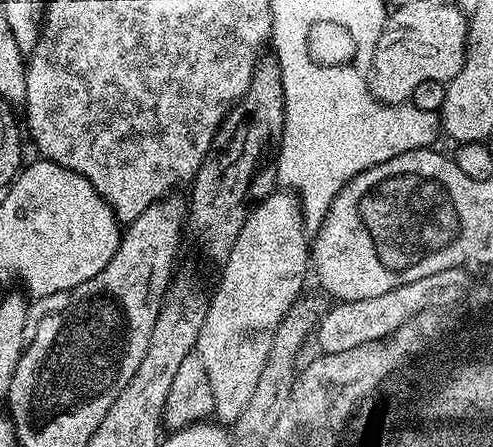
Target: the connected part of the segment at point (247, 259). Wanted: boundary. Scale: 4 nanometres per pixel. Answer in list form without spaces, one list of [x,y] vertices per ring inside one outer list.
[[[277,190],[253,207],[230,254],[222,261],[222,268],[224,273],[220,276],[220,285],[216,293],[211,293],[206,318],[202,322],[194,350],[202,358],[202,366],[206,366],[206,378],[210,378],[210,390],[214,390],[215,419],[227,426],[242,410],[246,410],[258,386],[262,366],[266,366],[274,334],[290,306],[305,291],[304,279],[310,276],[310,236],[304,231],[300,201],[291,191]]]

